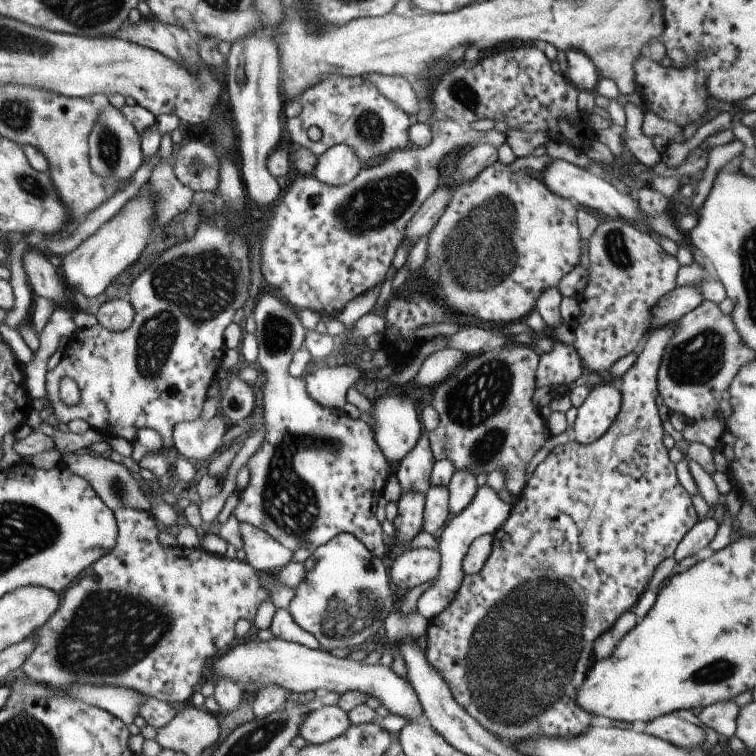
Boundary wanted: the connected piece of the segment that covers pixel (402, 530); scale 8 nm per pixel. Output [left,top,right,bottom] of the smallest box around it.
[392,491,424,547]

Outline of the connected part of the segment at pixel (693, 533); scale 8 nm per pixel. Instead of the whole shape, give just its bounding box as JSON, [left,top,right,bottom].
[673,519,718,561]

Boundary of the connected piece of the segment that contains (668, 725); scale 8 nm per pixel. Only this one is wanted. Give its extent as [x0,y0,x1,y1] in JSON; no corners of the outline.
[643,714,703,749]

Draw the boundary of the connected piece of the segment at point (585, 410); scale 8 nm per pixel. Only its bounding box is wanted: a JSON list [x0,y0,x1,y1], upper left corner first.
[573,384,619,445]

